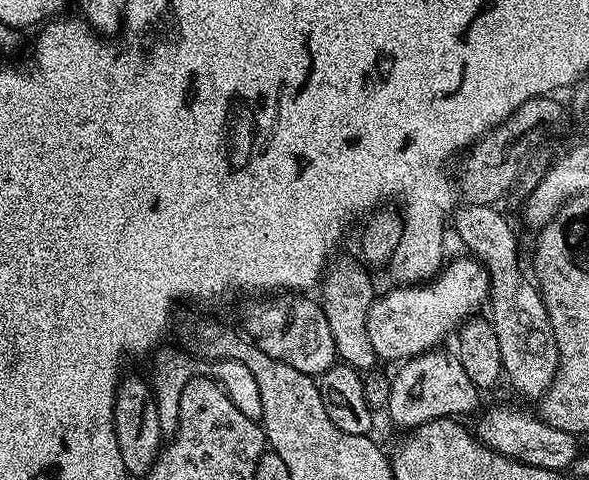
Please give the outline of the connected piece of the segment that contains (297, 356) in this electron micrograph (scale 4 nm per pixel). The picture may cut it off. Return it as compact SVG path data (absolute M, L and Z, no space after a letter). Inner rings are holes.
M285 295L275 301L261 301L251 306L245 313L246 336L256 346L283 361L294 366L301 373L319 377L337 361L337 344L331 335L326 315L316 300L309 300L305 295Z

